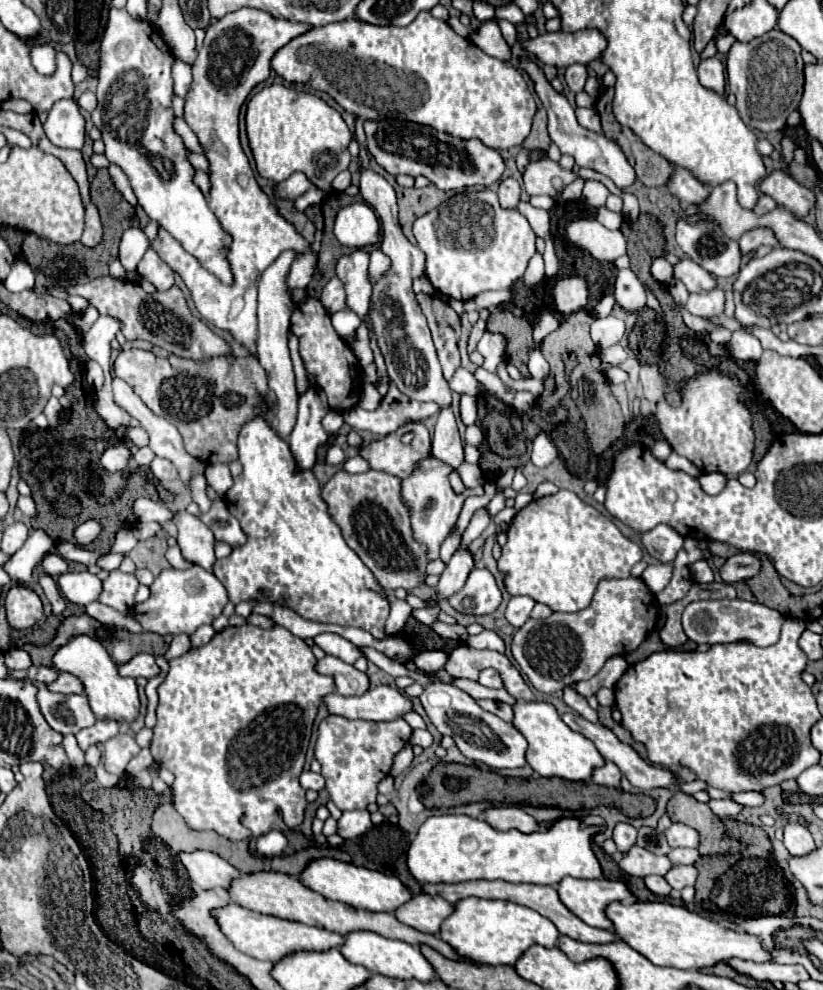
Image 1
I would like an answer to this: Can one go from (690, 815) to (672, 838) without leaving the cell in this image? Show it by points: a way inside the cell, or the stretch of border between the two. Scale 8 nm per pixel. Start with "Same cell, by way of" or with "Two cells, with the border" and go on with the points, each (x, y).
Two cells, with the border (673, 822), (684, 823), (689, 827), (693, 827), (693, 829), (695, 829), (695, 831), (699, 833), (700, 841), (698, 848)

